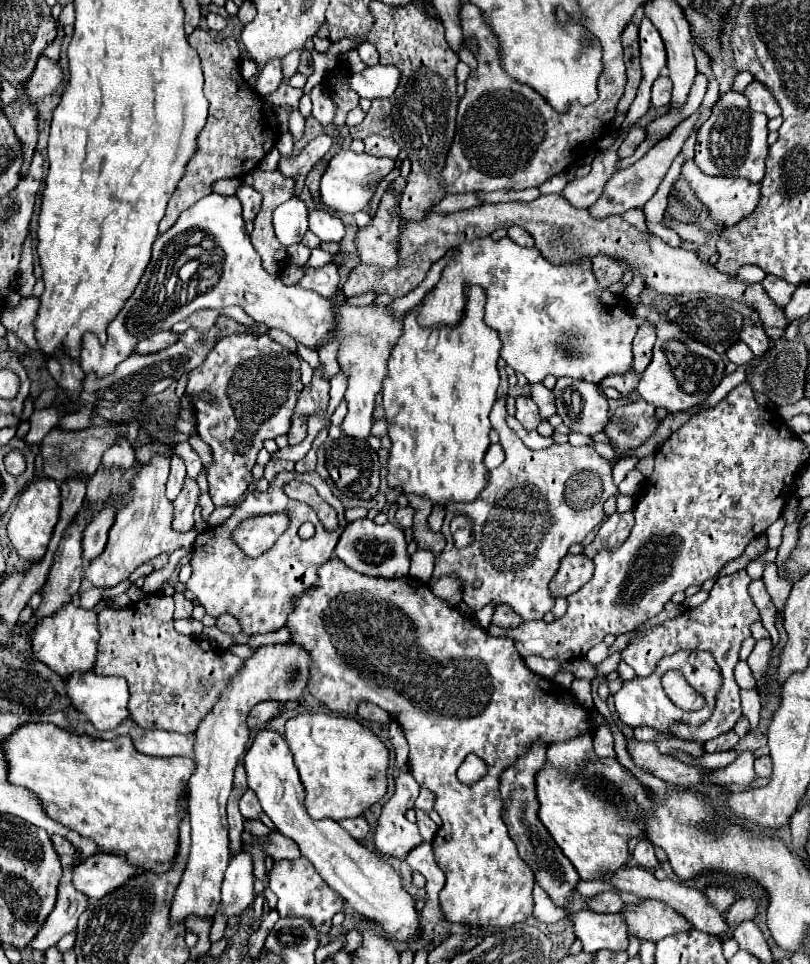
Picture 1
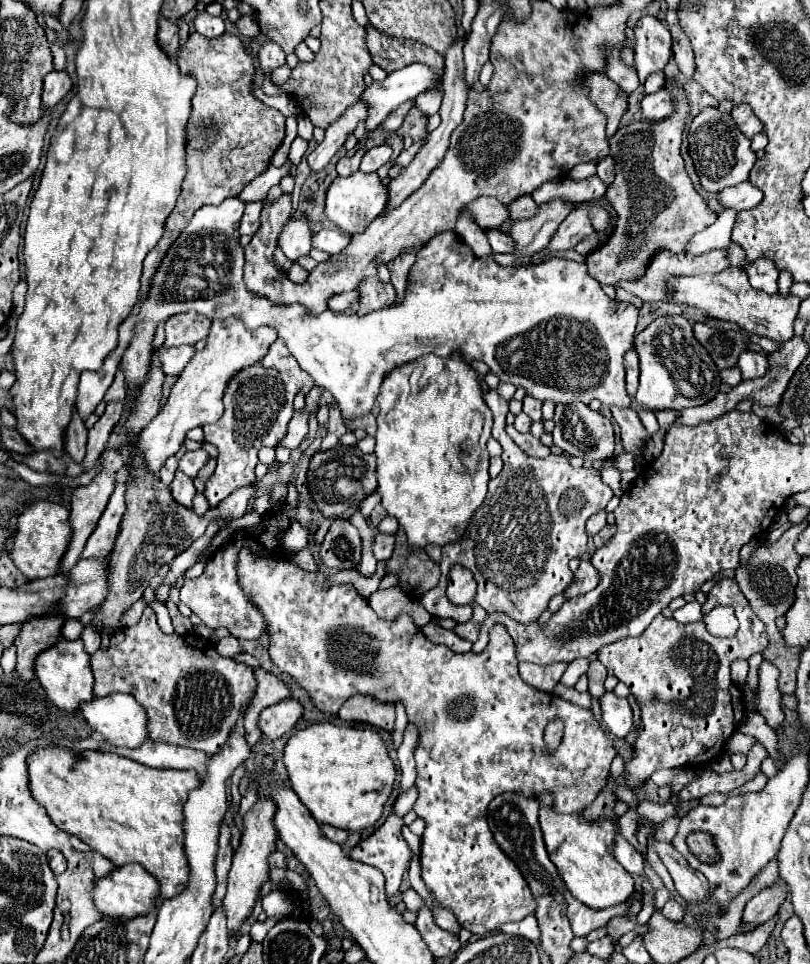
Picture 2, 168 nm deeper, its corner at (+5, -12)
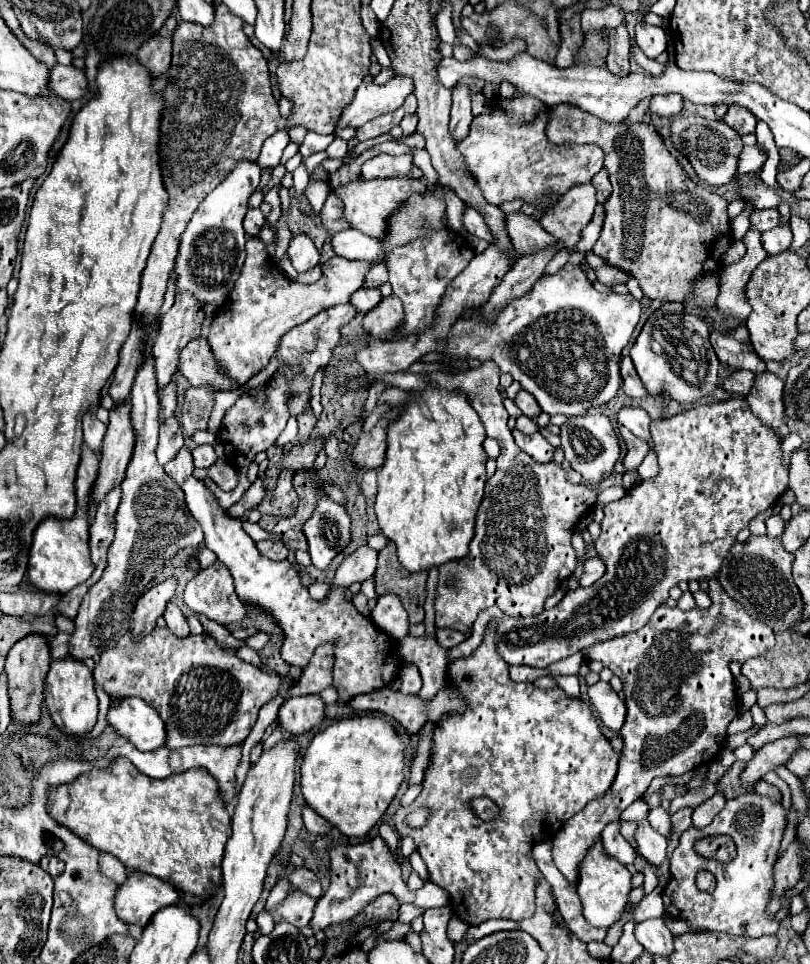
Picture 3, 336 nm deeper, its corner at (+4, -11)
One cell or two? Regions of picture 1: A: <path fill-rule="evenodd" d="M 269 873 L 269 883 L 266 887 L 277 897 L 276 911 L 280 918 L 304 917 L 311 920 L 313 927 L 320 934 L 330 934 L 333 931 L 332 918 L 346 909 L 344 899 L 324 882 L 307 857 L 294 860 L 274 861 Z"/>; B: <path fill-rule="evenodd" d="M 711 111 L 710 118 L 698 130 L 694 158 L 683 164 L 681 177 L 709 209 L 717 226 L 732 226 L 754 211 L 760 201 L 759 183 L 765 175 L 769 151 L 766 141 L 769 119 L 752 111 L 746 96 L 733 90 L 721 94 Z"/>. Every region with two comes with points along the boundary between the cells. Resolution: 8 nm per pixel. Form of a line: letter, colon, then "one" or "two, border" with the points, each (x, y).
A: one
B: two, border (693, 159), (693, 162), (710, 176), (742, 176), (758, 184)

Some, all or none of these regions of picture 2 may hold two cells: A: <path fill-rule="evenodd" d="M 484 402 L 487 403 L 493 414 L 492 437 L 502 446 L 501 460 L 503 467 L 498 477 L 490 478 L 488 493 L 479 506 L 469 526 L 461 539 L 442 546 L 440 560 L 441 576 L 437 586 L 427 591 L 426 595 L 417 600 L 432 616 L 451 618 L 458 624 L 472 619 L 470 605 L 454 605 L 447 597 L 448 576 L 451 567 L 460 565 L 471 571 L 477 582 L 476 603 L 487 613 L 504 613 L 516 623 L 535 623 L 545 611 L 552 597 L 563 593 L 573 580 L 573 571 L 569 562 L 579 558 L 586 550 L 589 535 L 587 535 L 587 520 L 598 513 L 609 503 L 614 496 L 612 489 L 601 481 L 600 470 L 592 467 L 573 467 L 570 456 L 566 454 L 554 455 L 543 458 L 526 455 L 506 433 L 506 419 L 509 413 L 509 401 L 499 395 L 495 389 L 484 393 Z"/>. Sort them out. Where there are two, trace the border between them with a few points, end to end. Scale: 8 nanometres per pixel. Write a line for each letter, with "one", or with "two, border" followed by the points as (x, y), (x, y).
A: one

